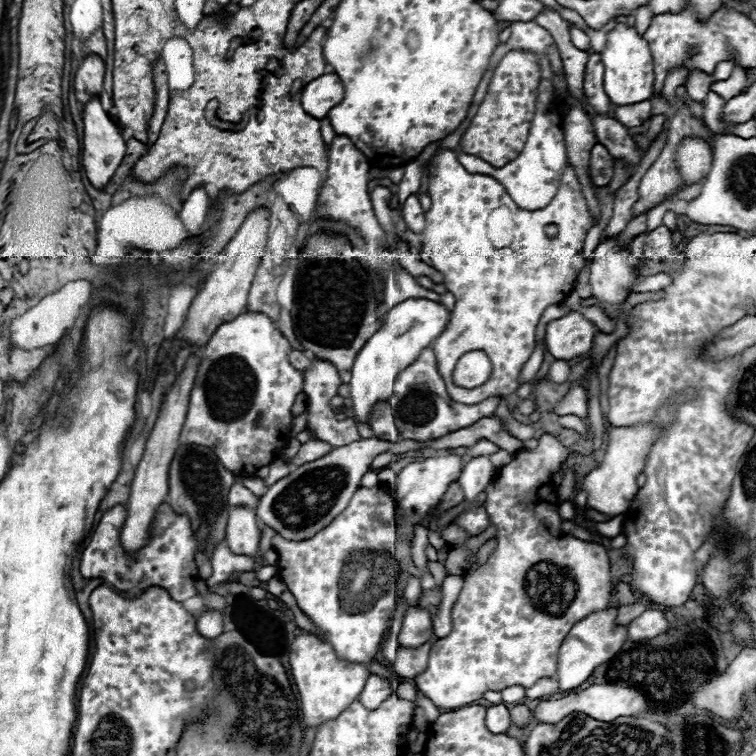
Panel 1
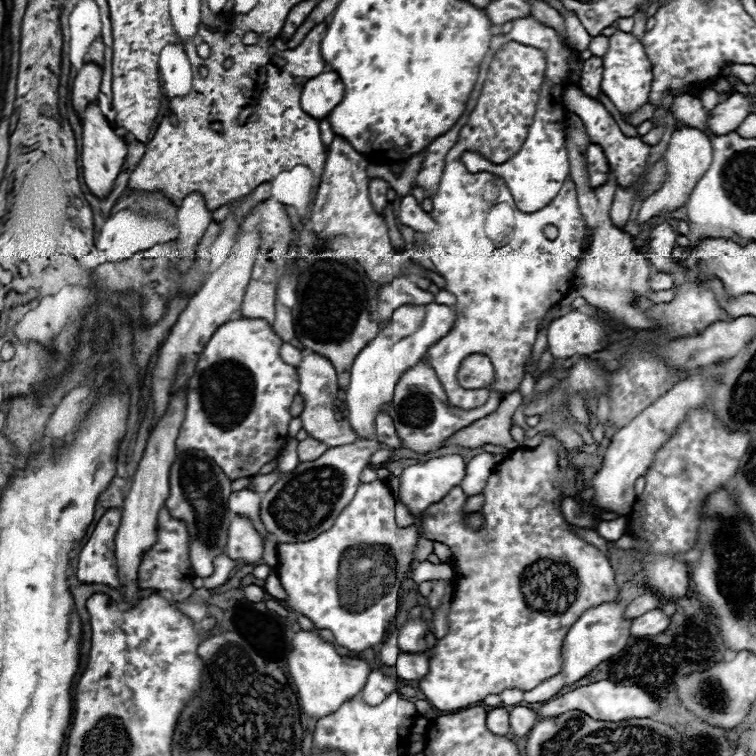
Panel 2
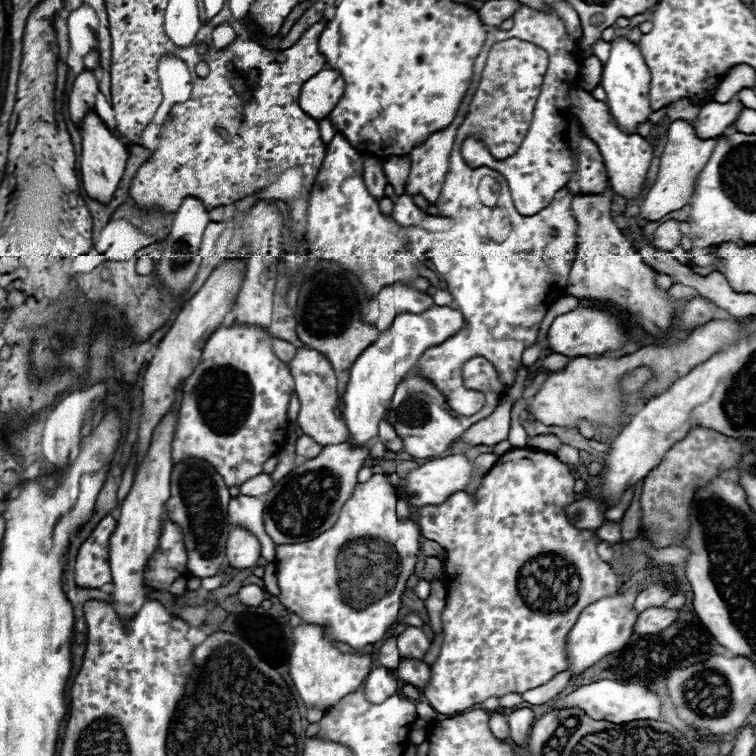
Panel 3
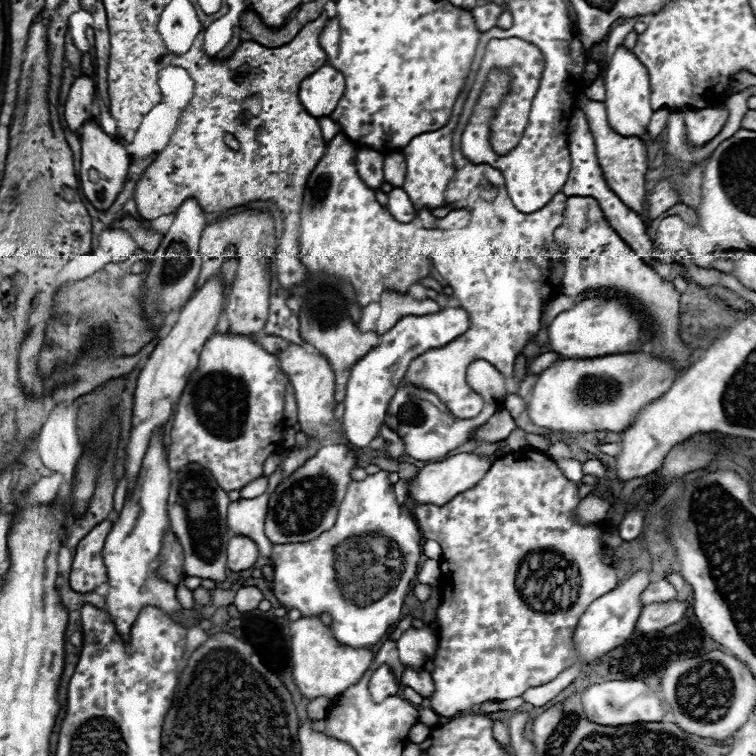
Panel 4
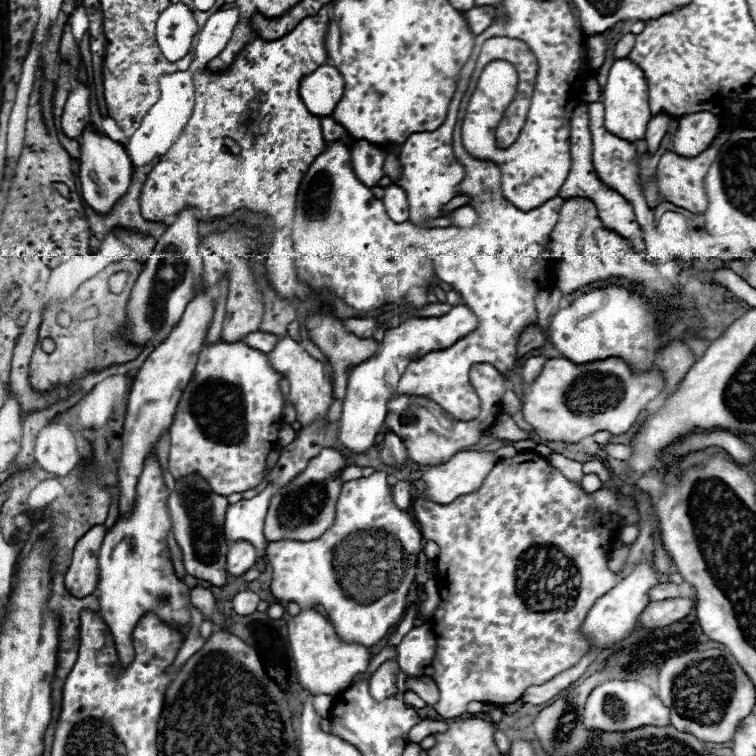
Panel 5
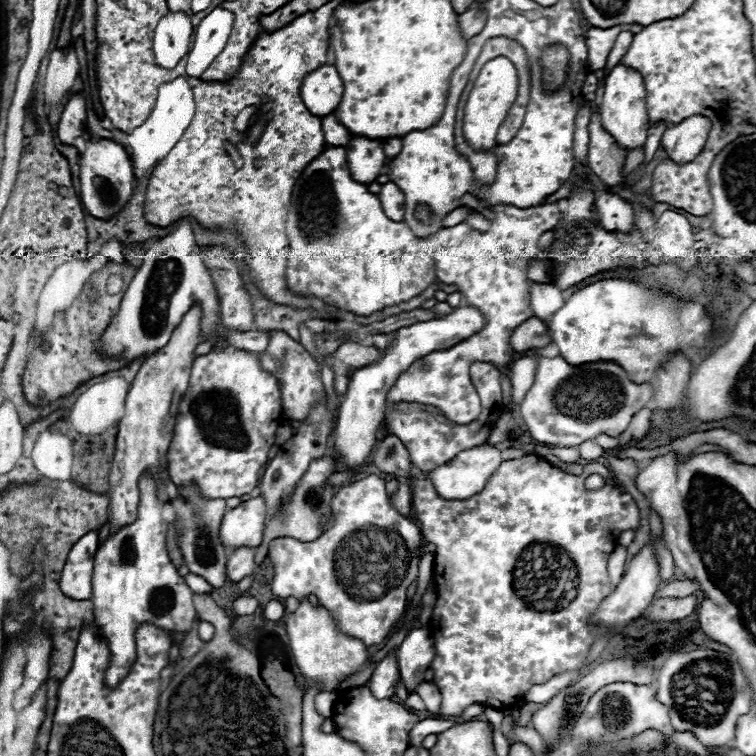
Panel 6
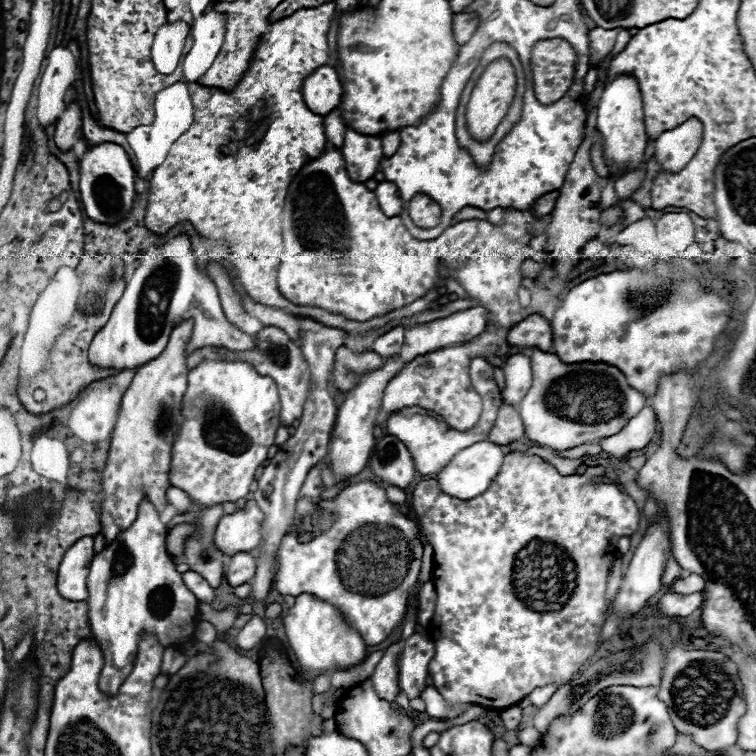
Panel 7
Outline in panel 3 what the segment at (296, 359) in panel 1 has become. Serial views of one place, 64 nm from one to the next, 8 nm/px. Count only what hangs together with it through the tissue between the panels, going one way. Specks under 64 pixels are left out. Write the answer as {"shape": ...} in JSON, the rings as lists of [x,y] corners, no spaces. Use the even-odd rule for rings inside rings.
{"shape":[[[274,340],[274,352],[282,362],[290,362],[296,356],[296,348],[286,340]]]}

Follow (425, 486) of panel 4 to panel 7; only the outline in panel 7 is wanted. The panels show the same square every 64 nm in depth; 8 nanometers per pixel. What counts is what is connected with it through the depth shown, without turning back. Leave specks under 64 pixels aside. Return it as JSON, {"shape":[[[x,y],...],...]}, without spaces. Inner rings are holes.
{"shape":[[[476,442],[464,450],[460,450],[448,466],[444,466],[438,474],[436,474],[436,480],[440,484],[440,490],[448,496],[454,496],[454,498],[460,498],[460,500],[470,500],[470,498],[476,498],[480,496],[482,492],[486,492],[486,488],[490,486],[490,482],[494,480],[494,476],[500,472],[500,466],[502,466],[502,460],[504,460],[504,452],[500,450],[498,444],[494,442]]]}

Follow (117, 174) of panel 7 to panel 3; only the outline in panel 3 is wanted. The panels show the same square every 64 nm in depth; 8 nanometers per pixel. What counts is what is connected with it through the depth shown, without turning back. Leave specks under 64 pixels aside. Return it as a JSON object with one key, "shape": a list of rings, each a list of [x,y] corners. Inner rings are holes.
{"shape":[[[90,110],[88,116],[84,116],[84,120],[80,122],[80,130],[82,130],[82,156],[80,156],[80,172],[82,172],[82,184],[84,190],[90,198],[108,204],[112,200],[114,190],[118,188],[118,182],[124,174],[126,168],[126,160],[128,160],[128,148],[122,144],[122,140],[118,136],[114,136],[106,124],[102,122],[102,118]]]}

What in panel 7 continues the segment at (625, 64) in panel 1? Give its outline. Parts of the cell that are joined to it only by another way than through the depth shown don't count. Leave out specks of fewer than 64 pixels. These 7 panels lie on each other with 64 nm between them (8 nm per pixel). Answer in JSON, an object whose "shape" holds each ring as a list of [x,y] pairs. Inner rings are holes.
{"shape":[[[618,74],[604,88],[600,104],[598,104],[596,128],[604,136],[604,156],[608,158],[608,162],[614,170],[618,170],[620,166],[628,166],[628,170],[634,170],[642,164],[648,136],[646,136],[646,126],[644,126],[642,92],[640,92],[638,80],[634,76]]]}

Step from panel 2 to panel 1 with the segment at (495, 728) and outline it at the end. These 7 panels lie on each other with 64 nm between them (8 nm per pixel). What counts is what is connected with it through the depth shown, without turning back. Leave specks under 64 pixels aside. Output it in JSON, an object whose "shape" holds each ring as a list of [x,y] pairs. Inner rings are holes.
{"shape":[[[504,704],[490,706],[486,712],[486,726],[492,734],[506,734],[510,728],[510,710]]]}

